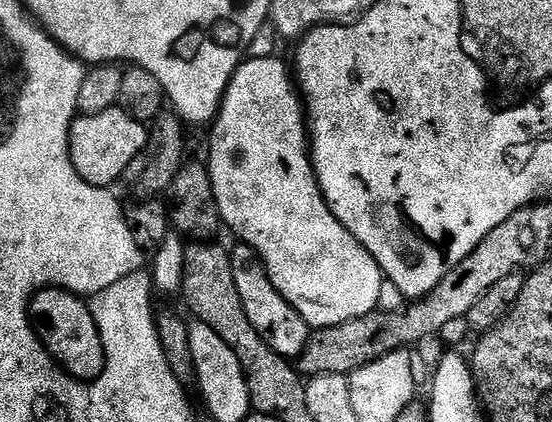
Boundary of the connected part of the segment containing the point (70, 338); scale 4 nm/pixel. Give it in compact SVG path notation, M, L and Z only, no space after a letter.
M44 287L31 299L29 314L33 326L39 332L45 348L54 358L55 362L75 379L90 381L96 379L105 369L105 349L102 348L101 333L98 331L97 322L88 304L72 291L62 291L59 287Z

